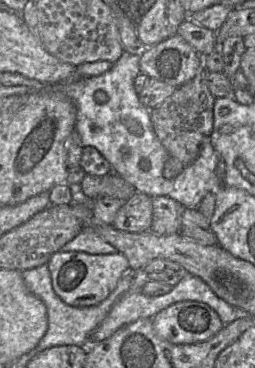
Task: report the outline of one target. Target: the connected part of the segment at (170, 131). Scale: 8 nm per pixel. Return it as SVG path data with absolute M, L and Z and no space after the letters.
M202 66L190 81L177 87L162 104L150 110L153 130L168 153L162 171L166 179L179 175L197 158L203 142L213 131L213 108L216 98L205 83L204 71Z

